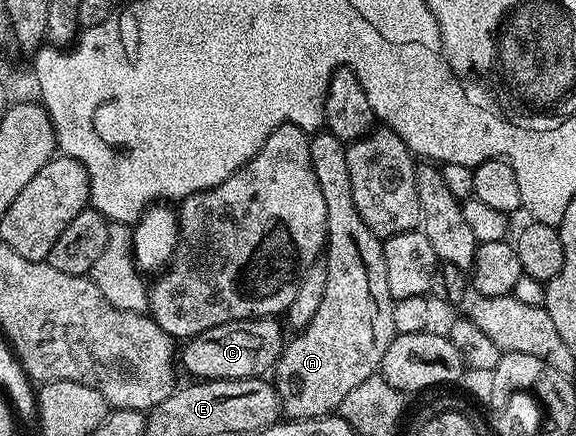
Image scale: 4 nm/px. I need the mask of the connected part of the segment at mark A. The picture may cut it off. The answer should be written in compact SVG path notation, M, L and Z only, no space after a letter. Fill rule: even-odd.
M319 130L310 136L310 157L316 174L316 182L324 194L326 203L326 285L324 298L320 298L320 310L306 328L297 333L294 341L287 343L272 369L272 380L282 401L281 415L286 420L321 420L341 409L348 390L360 386L364 378L375 375L381 369L384 350L394 341L394 306L396 301L388 290L388 270L384 270L382 240L360 218L356 202L352 202L352 184L346 161L347 145L330 132ZM366 264L374 264L374 288L370 285L370 272Z

